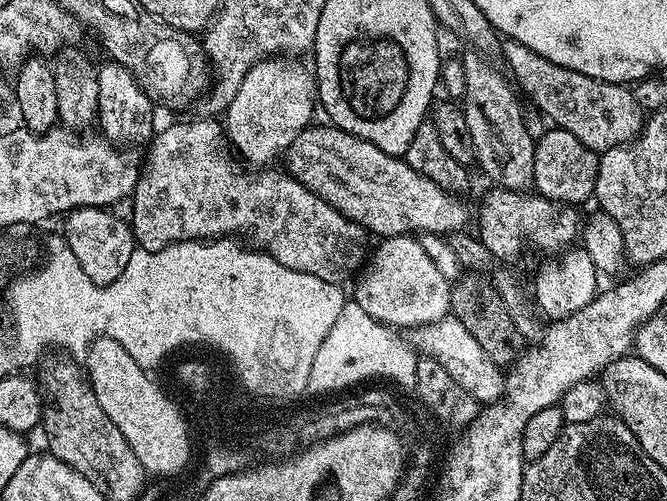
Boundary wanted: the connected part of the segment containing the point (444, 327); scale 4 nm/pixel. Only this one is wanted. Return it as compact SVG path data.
M449 314L432 324L413 327L410 334L415 351L438 361L449 372L450 378L454 378L454 382L458 382L458 386L472 395L480 406L492 404L503 395L505 373L501 365L489 358L486 350L482 350L482 346L478 346L477 340L470 335L470 330L466 330L466 326L462 326L455 316Z

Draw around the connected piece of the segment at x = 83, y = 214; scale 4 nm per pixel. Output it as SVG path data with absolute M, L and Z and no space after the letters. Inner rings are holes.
M77 208L67 213L62 235L67 240L70 250L74 250L74 258L78 258L78 266L86 270L86 278L95 284L109 284L126 270L126 262L130 262L130 254L138 247L132 235L132 225L127 219L119 220L115 211L108 208Z

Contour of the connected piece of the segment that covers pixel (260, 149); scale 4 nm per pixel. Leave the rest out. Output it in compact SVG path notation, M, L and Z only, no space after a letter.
M296 58L259 60L244 75L238 94L234 94L226 109L226 135L233 149L245 161L250 160L248 162L254 166L268 166L279 152L280 155L287 153L294 138L313 123L315 112L318 112L316 77L309 65L307 68L299 64Z

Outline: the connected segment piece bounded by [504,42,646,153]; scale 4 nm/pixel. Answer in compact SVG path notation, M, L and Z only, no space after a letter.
M515 42L505 45L504 52L515 76L513 79L516 82L518 80L525 92L536 100L537 106L553 120L551 123L555 127L574 134L593 151L602 153L623 144L631 144L643 132L646 112L640 107L631 87L590 78L586 74L578 74L578 70L558 66L550 62L550 58L534 54L530 46Z

